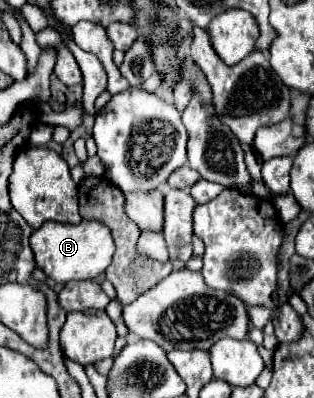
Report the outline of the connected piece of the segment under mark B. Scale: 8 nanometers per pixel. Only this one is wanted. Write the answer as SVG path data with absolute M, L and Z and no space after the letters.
M45 222L31 234L31 250L35 254L37 268L41 268L51 280L67 284L71 280L95 280L111 264L115 244L111 232L101 222L81 222L77 226L61 222Z

